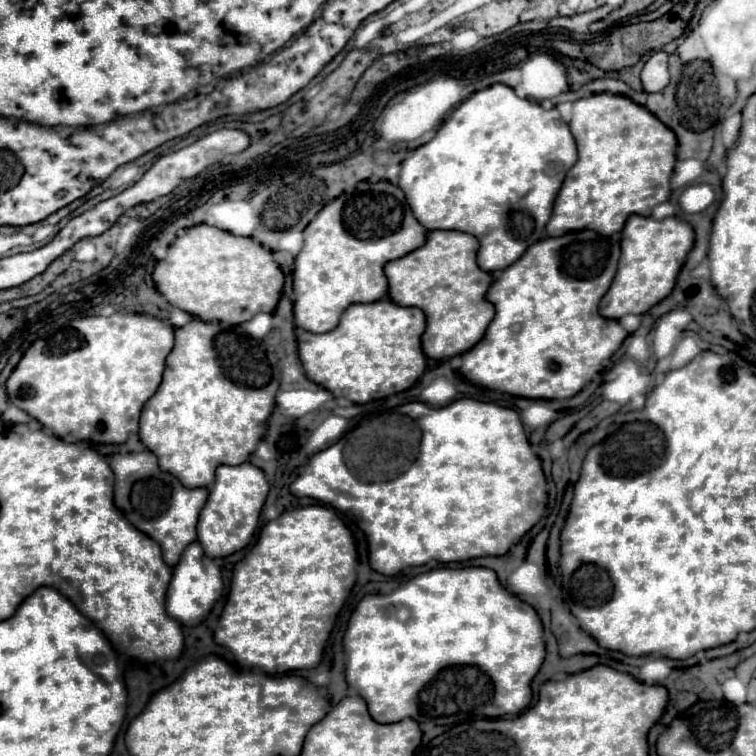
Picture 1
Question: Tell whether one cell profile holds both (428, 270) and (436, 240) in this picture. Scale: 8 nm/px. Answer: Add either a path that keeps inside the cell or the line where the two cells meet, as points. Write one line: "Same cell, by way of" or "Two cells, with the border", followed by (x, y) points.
Same cell, by way of (433, 245)

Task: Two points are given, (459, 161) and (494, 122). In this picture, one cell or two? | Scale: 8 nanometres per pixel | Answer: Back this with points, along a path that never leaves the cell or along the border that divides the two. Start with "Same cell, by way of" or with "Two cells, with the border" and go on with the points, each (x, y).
Same cell, by way of (464, 131)

